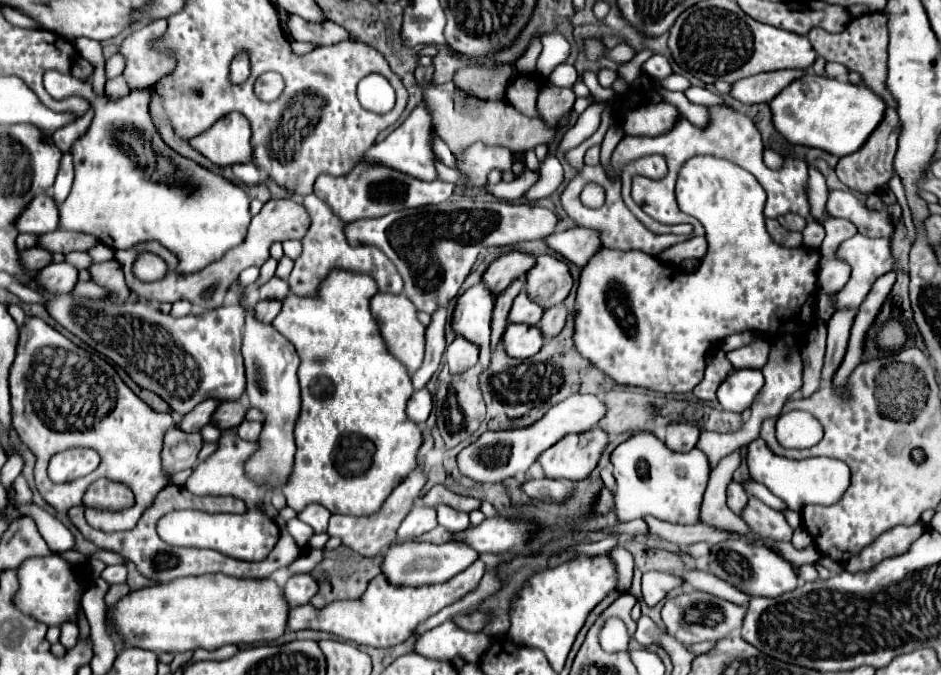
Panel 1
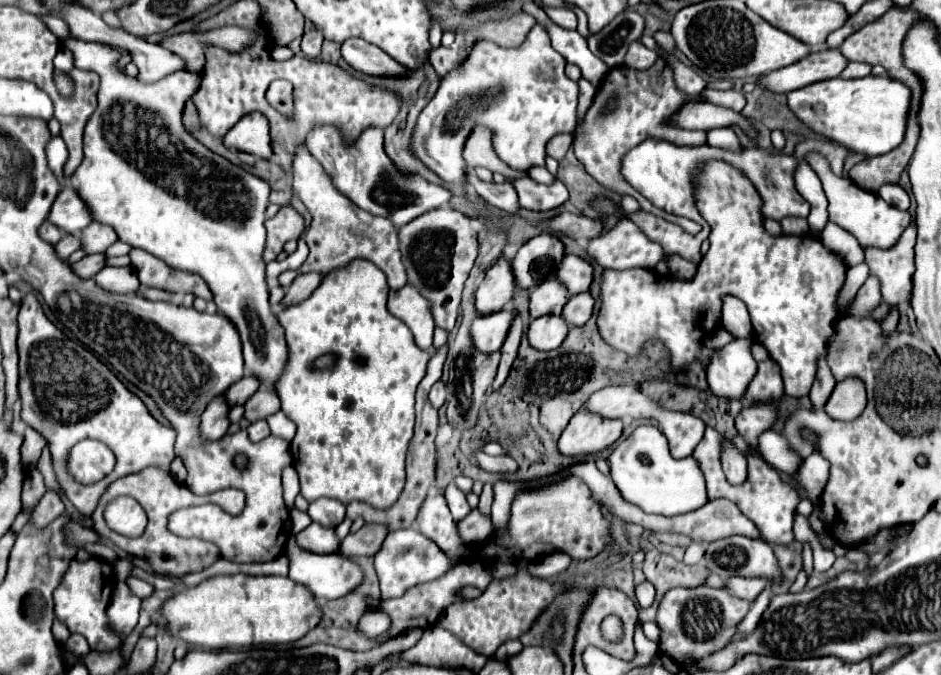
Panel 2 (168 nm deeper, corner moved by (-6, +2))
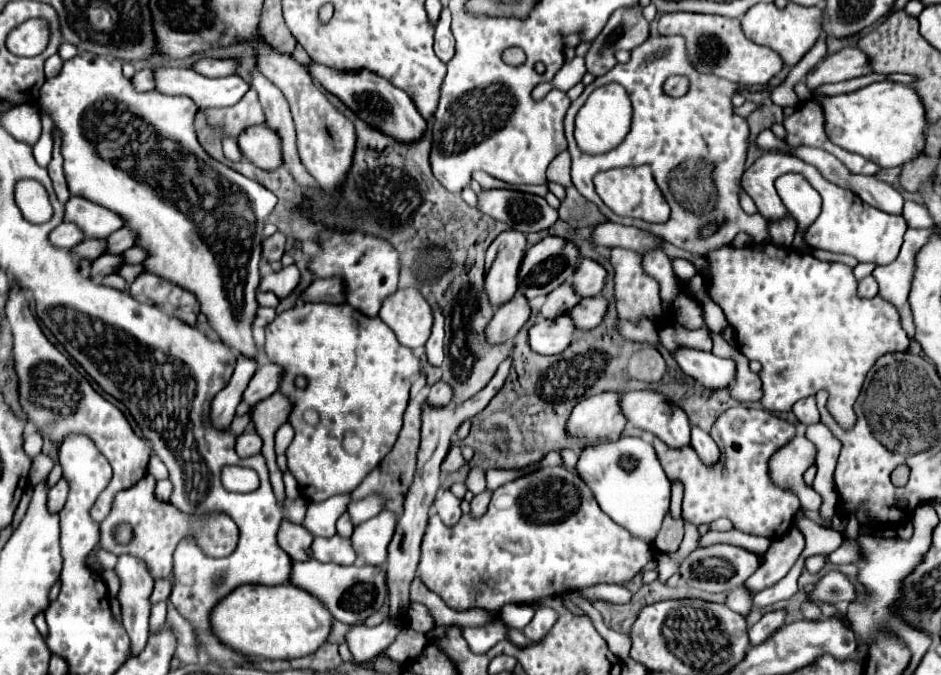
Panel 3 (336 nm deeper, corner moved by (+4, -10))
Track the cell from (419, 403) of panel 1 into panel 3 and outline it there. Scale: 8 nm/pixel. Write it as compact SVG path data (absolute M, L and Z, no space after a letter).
M437 381L431 387L429 397L427 397L429 405L435 405L435 407L445 407L445 405L451 403L451 399L453 399L453 389L447 383L441 383L441 381Z

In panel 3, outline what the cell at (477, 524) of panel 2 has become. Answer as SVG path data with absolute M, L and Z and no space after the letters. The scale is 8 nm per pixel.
M485 489L483 493L479 493L479 495L473 497L473 501L471 501L471 513L473 513L475 517L481 517L481 515L487 511L487 505L489 505L491 495L493 495L493 493L491 493L489 489Z

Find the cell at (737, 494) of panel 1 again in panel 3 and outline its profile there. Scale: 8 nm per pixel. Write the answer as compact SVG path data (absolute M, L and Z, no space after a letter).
M699 427L691 429L691 447L697 451L697 455L701 457L703 463L713 465L719 459L719 447L715 445L715 441L711 439L711 435Z

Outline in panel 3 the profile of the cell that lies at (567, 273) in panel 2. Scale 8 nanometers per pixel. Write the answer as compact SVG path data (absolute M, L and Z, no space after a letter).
M581 259L577 271L573 273L573 287L581 297L595 297L605 287L605 277L607 271L603 265L593 259Z

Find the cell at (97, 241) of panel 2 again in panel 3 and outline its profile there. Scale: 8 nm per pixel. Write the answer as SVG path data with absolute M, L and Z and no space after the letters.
M123 227L121 231L115 231L113 235L109 235L107 243L109 243L109 253L121 253L137 245L137 235L129 227Z

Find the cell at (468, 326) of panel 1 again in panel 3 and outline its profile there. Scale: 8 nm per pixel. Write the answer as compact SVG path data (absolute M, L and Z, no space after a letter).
M503 231L487 249L485 289L493 305L503 305L517 291L517 271L527 251L527 239L519 231Z

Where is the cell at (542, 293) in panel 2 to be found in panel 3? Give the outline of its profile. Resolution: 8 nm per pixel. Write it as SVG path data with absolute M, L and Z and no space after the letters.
M567 281L561 287L557 287L553 293L547 295L547 301L541 307L539 317L543 317L543 319L555 319L559 315L569 313L579 301L581 301L581 297L575 293L573 285Z

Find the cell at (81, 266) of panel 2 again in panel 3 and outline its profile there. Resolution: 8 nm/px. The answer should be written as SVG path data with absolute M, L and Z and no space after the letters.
M103 253L101 257L97 257L93 261L93 267L91 267L91 275L109 275L109 273L117 273L123 265L123 257L121 255L109 255L109 253Z

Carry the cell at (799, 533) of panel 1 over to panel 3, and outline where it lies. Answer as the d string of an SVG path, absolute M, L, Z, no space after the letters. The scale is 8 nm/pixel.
M805 599L802 603L802 614L805 619L819 620L821 619L821 610L813 601Z

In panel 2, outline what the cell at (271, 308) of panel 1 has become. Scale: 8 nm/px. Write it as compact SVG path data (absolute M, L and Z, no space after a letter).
M317 273L299 275L299 277L291 283L291 287L287 289L287 293L285 293L283 301L279 303L279 307L281 307L281 309L287 309L287 307L291 307L291 305L297 305L299 301L305 301L305 299L317 289L317 285L321 283L321 279L323 279L323 275L317 275Z

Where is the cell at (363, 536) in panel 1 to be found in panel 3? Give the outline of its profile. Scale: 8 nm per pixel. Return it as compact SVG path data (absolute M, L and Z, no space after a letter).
M409 401L407 411L405 411L405 419L403 419L403 429L397 437L395 447L389 451L389 455L385 455L385 459L379 463L379 467L373 473L369 473L363 479L363 483L351 493L351 499L363 499L371 493L379 493L379 495L387 497L387 509L401 515L407 489L409 489L413 475L415 475L415 455L419 449L419 439L421 439L421 403Z

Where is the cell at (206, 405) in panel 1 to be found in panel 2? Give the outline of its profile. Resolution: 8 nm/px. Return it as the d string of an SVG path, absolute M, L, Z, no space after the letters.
M243 377L239 383L231 385L231 387L223 393L223 399L227 401L229 407L243 405L257 389L259 389L259 381L257 381L255 377Z

